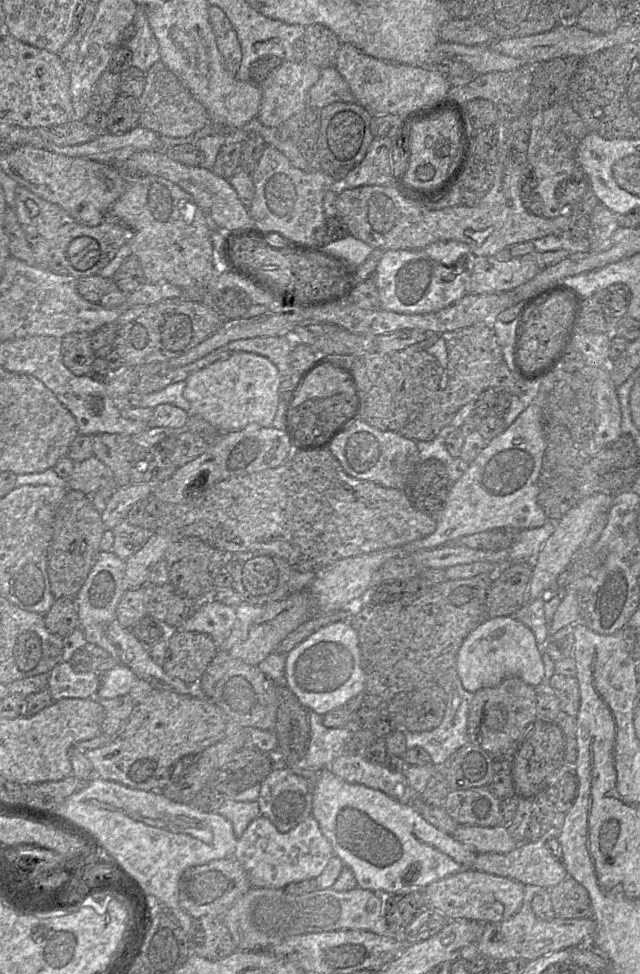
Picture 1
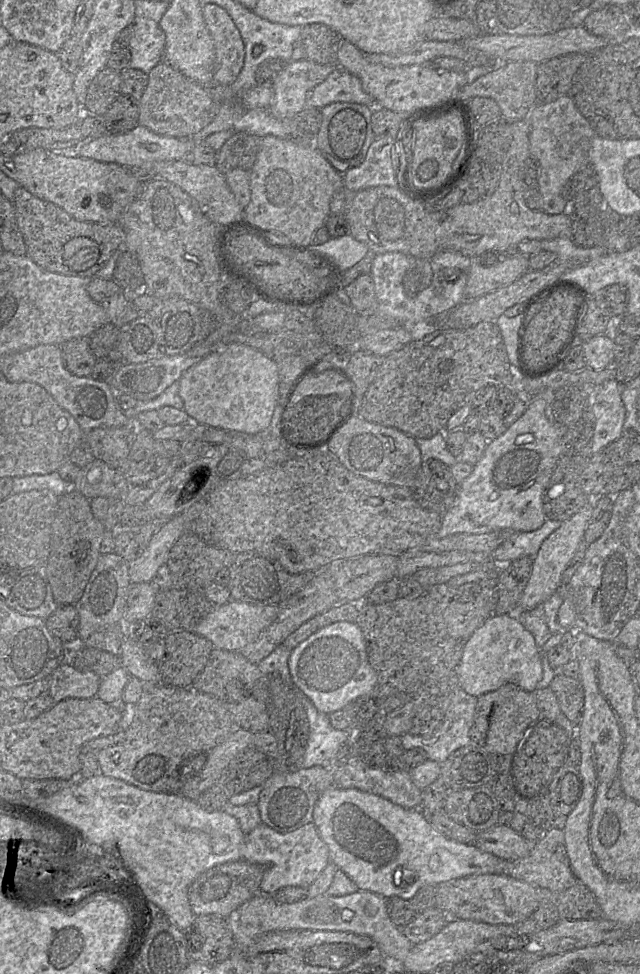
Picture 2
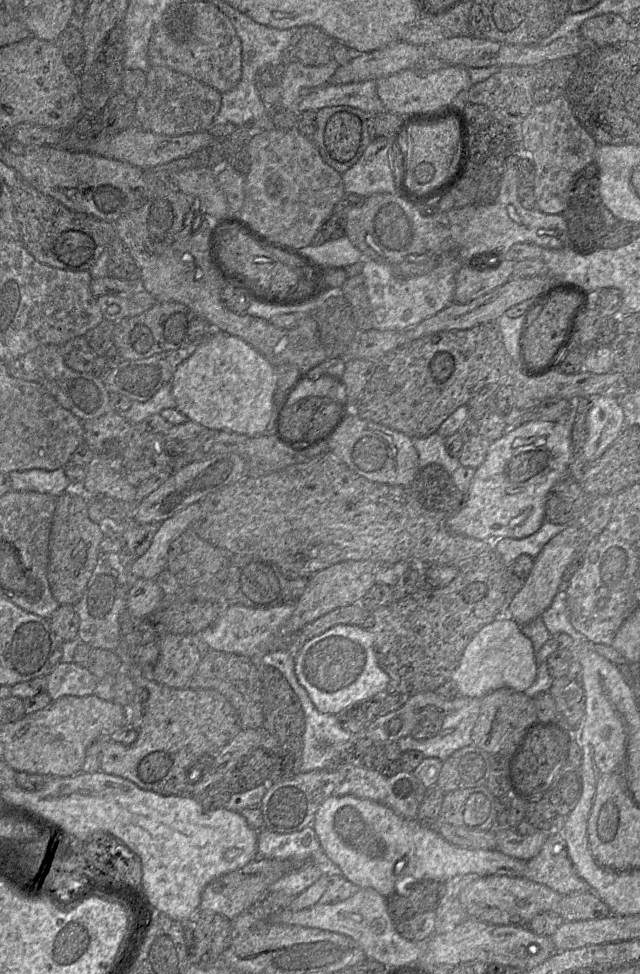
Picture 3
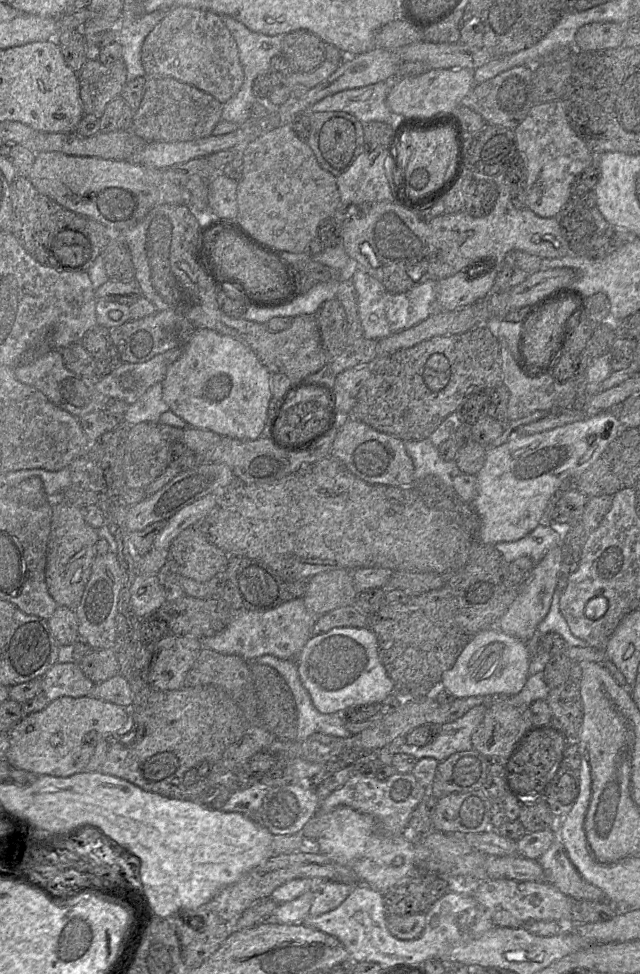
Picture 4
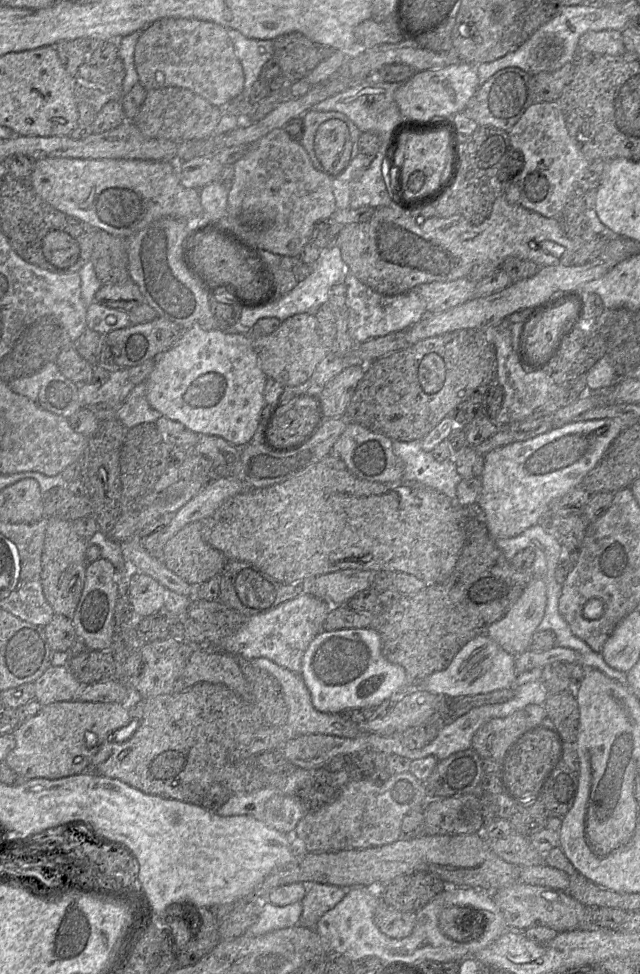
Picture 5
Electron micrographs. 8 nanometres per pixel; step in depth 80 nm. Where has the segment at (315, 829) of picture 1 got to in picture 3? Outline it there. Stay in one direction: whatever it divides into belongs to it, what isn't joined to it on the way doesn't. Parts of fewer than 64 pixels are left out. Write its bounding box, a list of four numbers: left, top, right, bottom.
[257,825,339,896]

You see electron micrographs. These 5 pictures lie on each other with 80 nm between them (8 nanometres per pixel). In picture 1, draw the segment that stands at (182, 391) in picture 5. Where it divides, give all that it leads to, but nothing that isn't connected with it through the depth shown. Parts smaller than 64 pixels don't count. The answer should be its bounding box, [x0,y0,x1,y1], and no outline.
[183,351,281,433]

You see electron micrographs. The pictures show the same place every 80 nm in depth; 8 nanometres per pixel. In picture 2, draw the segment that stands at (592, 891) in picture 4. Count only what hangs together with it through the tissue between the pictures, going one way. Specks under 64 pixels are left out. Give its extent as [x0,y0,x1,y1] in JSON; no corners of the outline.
[509,828,580,893]

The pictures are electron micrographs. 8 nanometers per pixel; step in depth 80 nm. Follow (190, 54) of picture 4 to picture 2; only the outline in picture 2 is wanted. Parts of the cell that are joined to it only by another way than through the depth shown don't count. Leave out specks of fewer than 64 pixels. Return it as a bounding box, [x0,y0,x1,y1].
[203,3,245,86]

